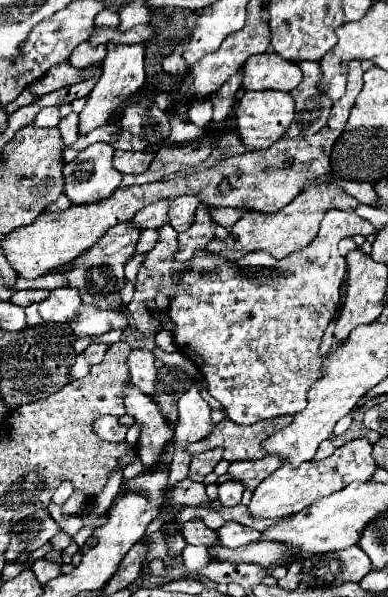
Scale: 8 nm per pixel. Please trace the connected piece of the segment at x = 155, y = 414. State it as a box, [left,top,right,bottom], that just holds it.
[126,384,174,470]

